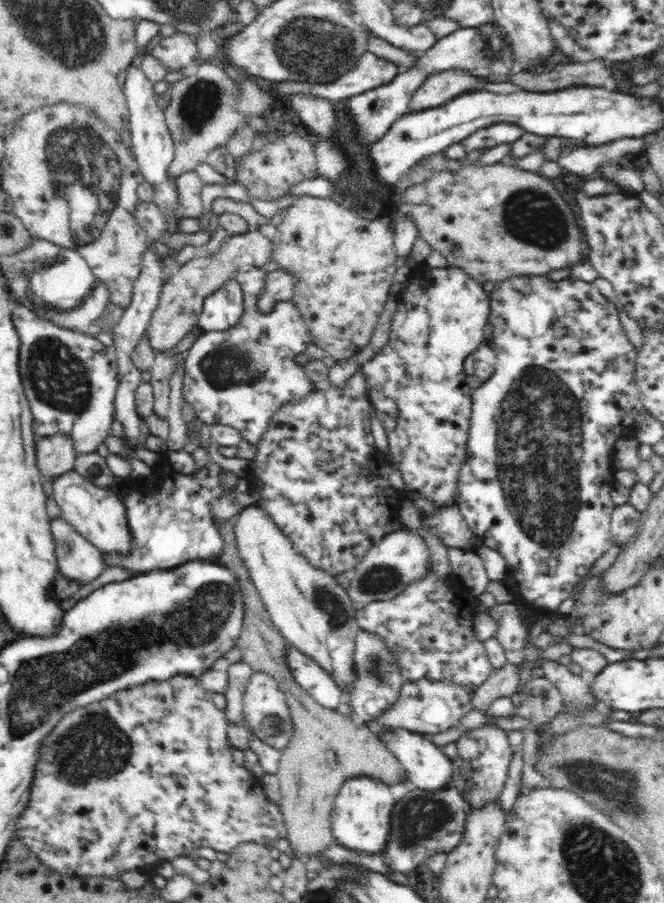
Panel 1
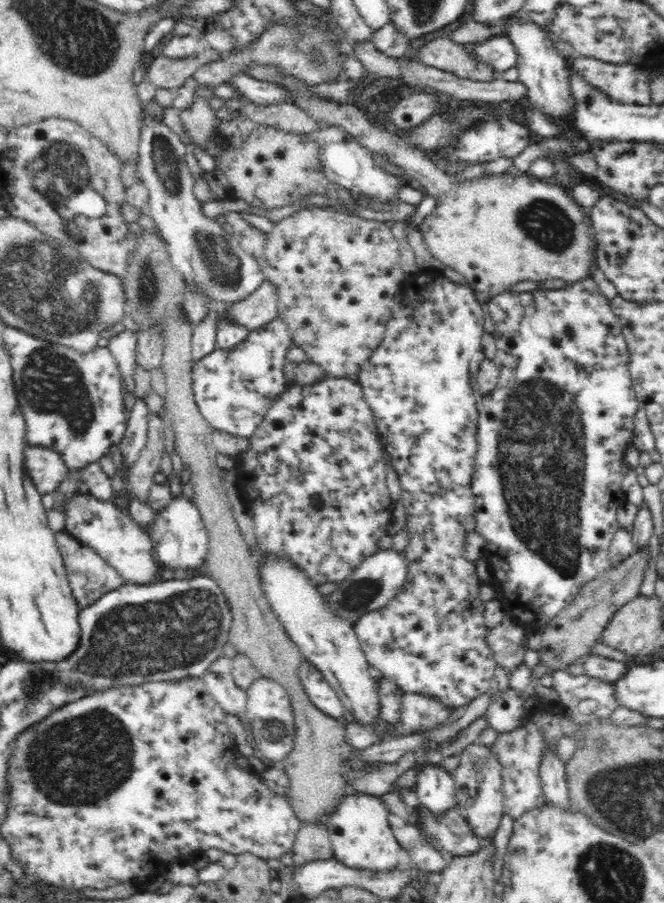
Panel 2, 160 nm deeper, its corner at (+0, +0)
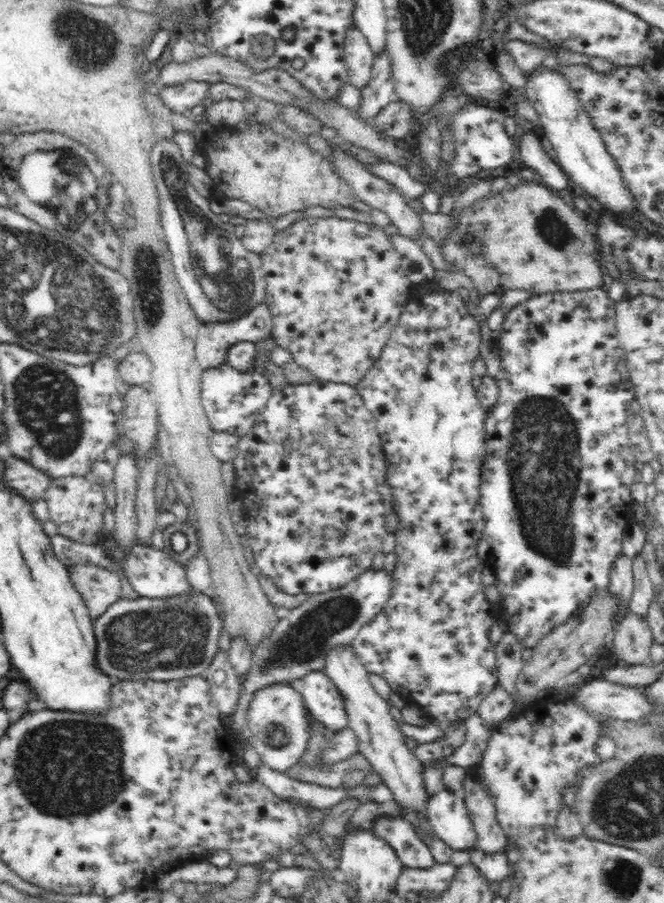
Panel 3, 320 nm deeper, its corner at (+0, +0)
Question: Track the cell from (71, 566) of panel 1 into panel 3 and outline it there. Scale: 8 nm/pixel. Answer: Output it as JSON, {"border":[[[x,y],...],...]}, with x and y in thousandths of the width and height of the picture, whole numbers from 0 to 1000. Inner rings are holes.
{"border":[[[139,623],[108,626],[102,631],[140,685],[154,682],[172,664],[185,660],[184,642],[175,632],[145,628]]]}

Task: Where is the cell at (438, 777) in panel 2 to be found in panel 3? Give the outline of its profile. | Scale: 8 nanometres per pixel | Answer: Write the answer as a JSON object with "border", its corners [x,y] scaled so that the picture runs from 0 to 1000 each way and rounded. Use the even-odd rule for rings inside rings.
{"border":[[[661,876],[648,882],[640,898],[651,921],[681,941],[718,939],[714,911],[693,878]]]}

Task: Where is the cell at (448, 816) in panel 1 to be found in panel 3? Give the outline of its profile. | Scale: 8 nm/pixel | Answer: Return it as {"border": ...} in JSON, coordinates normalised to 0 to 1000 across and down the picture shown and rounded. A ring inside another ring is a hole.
{"border":[[[720,939],[705,941],[709,948],[709,955],[721,962],[738,977],[756,977],[765,970],[773,970],[777,965],[776,958],[765,953],[761,945],[726,944]]]}

